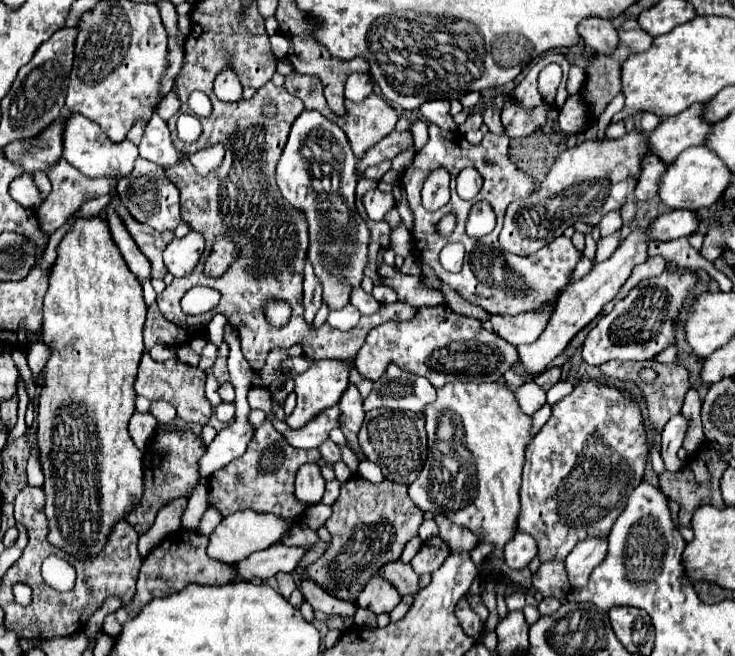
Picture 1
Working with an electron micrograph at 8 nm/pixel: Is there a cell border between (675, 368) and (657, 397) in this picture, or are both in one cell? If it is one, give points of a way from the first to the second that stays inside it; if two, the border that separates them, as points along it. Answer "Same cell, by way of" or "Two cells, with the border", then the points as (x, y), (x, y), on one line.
Same cell, by way of (660, 381)

